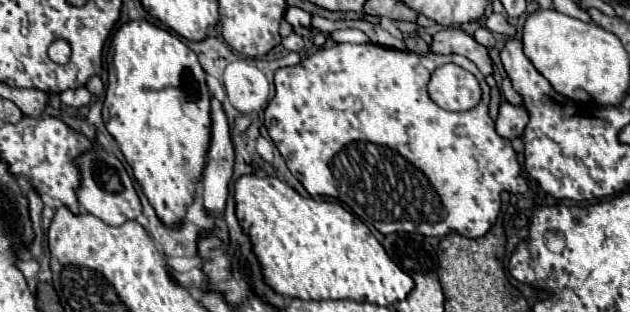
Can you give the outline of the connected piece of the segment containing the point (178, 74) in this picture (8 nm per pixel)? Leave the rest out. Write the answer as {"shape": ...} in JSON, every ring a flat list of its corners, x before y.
{"shape":[[139,20,127,22,115,32,109,48,109,84,105,94,105,126,119,144,127,164,133,170,143,194,155,208,159,220,169,226,181,226,185,210,197,198,197,184,201,180,207,150,211,140,211,94,193,50,189,50,177,36,167,30]]}

